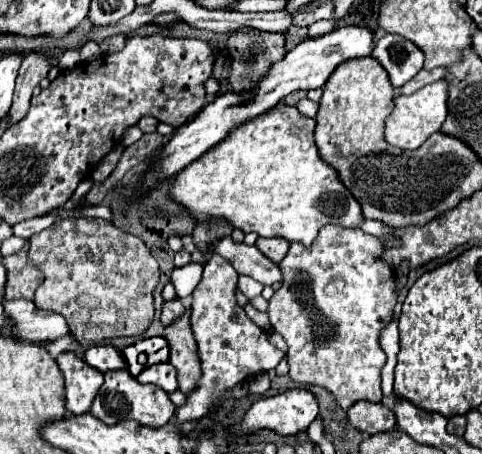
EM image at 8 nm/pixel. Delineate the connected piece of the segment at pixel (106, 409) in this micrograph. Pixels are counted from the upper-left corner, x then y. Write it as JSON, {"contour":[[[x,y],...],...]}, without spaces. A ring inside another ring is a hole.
{"contour":[[[121,369],[121,371],[105,373],[105,383],[101,385],[89,413],[107,425],[113,425],[125,419],[135,419],[137,423],[147,427],[163,427],[175,413],[175,405],[171,403],[169,395],[163,389],[155,385],[141,385],[127,369]]]}

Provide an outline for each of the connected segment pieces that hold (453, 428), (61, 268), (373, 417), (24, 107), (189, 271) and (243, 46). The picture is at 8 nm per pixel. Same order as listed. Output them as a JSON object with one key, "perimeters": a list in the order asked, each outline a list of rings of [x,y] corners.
{"perimeters":[[[[455,415],[447,419],[447,431],[455,433],[455,435],[463,435],[465,431],[465,417],[463,415]]],[[[67,217],[57,227],[43,229],[29,239],[29,261],[43,271],[45,281],[35,291],[35,305],[49,311],[59,311],[73,333],[83,345],[99,345],[105,339],[141,335],[153,321],[153,291],[159,283],[159,267],[147,245],[113,223],[89,217]]],[[[359,401],[347,411],[347,421],[349,421],[349,425],[353,425],[355,429],[359,429],[367,435],[395,429],[395,415],[383,403]]],[[[31,51],[25,59],[23,65],[19,69],[19,77],[17,77],[17,85],[15,85],[15,95],[13,95],[13,105],[11,105],[11,123],[17,123],[19,119],[23,119],[29,111],[29,101],[31,101],[31,93],[33,89],[41,83],[41,79],[47,77],[49,69],[51,69],[51,59],[55,55],[49,53],[39,53],[39,51]]],[[[189,263],[183,267],[177,267],[171,273],[171,283],[175,285],[175,291],[179,297],[187,297],[191,295],[191,291],[197,287],[199,279],[203,273],[203,265],[201,263]]],[[[247,27],[247,31],[239,29],[239,31],[229,33],[229,39],[227,39],[227,49],[231,55],[231,71],[227,77],[229,89],[237,95],[245,95],[251,89],[255,89],[259,85],[259,81],[263,79],[263,75],[267,75],[269,67],[287,55],[285,43],[287,41],[285,41],[283,33],[267,33],[267,31],[259,31],[255,27]]]]}

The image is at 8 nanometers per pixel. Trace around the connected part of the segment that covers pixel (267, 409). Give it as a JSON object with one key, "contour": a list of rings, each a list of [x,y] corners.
{"contour":[[[287,389],[285,393],[265,397],[265,399],[259,399],[257,403],[253,403],[251,409],[247,411],[247,415],[243,417],[243,421],[239,425],[235,425],[233,431],[235,431],[235,435],[241,435],[241,433],[251,433],[255,429],[273,429],[281,435],[295,435],[295,433],[307,429],[307,425],[317,415],[319,415],[319,403],[317,403],[317,397],[309,389]]]}

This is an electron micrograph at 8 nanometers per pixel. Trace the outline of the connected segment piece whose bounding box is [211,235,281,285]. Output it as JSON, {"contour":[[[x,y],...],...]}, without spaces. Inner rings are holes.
{"contour":[[[229,235],[217,239],[211,249],[219,255],[223,255],[239,275],[249,275],[257,279],[263,285],[273,285],[281,281],[279,265],[275,265],[271,259],[267,259],[255,245],[235,243]]]}

